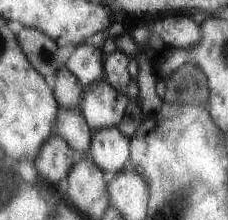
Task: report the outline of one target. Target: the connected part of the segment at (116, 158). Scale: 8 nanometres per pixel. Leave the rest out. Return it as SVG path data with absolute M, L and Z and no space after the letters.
M118 127L98 131L94 135L90 159L112 179L128 169L132 159L132 139L122 135Z

